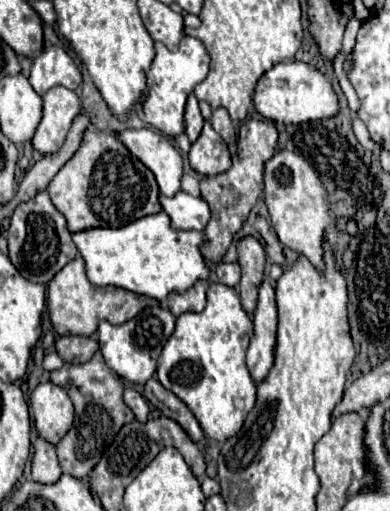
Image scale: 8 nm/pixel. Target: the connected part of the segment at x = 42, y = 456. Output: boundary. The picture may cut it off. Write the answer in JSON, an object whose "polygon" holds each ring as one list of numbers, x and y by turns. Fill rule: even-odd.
{"polygon":[[37,438,33,454,33,480,39,484,55,484,59,476,61,476,61,466,57,460,55,446,43,438]]}

